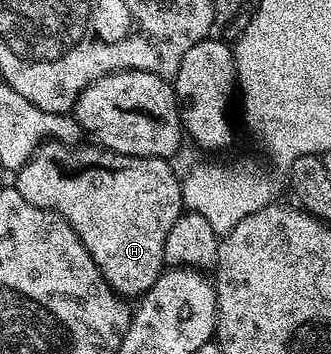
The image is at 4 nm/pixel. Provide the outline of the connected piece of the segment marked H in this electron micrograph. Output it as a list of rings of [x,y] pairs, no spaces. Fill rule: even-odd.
[[[50,143],[39,148],[17,170],[16,187],[28,203],[59,213],[70,224],[80,243],[84,243],[88,255],[92,255],[96,267],[100,267],[104,279],[119,297],[141,298],[164,271],[164,243],[184,212],[182,181],[174,174],[171,162],[165,157],[129,157],[123,153],[109,152],[94,143],[90,143],[87,149],[70,148],[74,147],[66,143]],[[62,161],[82,161],[83,169],[62,169]]]

